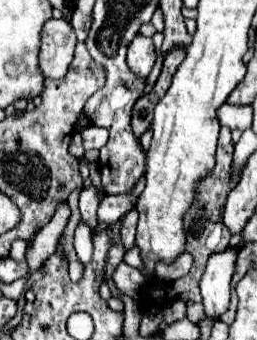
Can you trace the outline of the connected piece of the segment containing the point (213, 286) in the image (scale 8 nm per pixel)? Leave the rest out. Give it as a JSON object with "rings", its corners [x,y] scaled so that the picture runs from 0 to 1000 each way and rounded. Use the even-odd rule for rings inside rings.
{"rings":[[[879,732],[872,744],[833,744],[794,791],[778,850],[794,921],[817,938],[848,938],[895,891],[895,821],[918,774],[918,732]]]}

